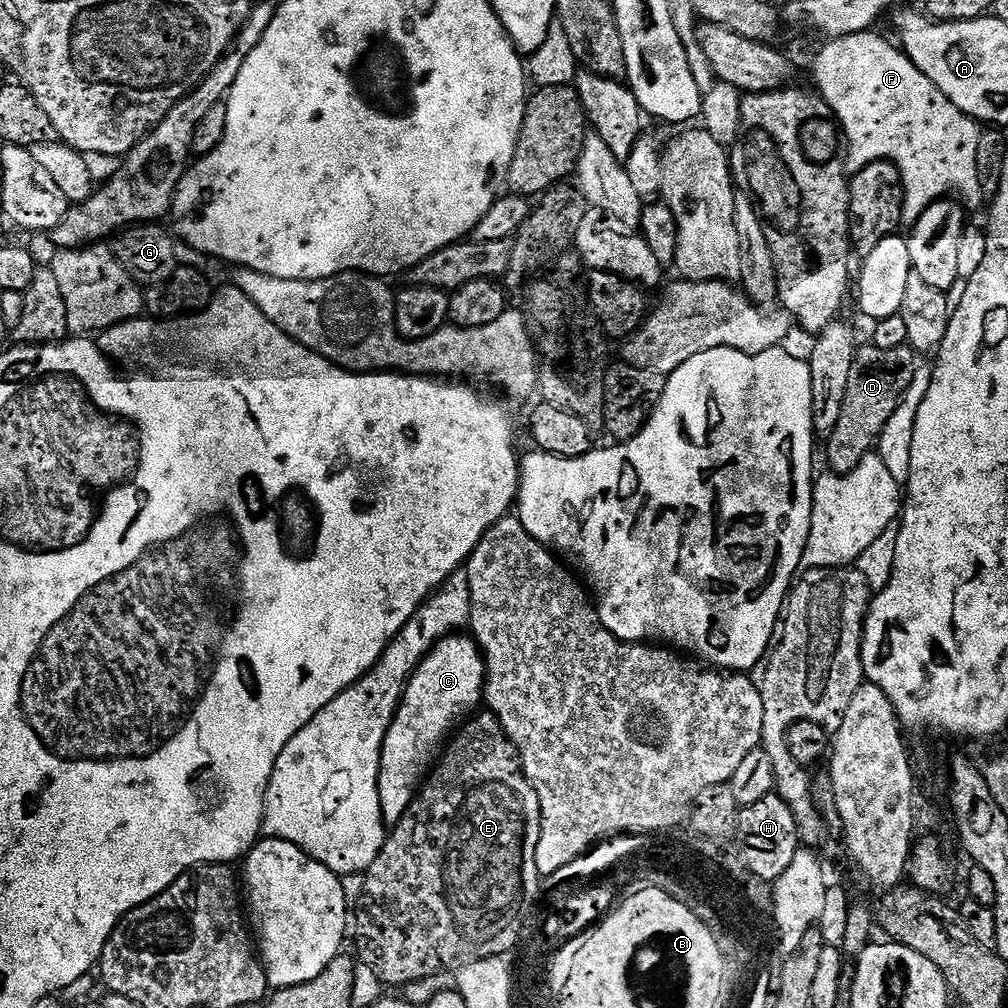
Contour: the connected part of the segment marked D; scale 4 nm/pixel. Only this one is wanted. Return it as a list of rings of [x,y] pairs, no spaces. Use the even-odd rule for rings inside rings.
[[[861,347],[857,351],[850,370],[850,382],[846,386],[846,398],[842,402],[842,414],[838,414],[838,422],[826,440],[829,464],[827,467],[833,473],[854,470],[879,445],[886,422],[890,422],[890,416],[894,414],[894,410],[898,410],[910,382],[914,382],[918,356],[911,347],[894,350],[867,347]]]

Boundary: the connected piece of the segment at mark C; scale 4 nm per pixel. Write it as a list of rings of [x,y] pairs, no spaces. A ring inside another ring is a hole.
[[[453,634],[438,641],[408,677],[404,695],[400,697],[380,751],[378,794],[380,808],[389,825],[396,825],[416,799],[422,781],[434,767],[432,751],[445,743],[446,737],[457,727],[456,720],[463,721],[479,700],[481,703],[485,683],[482,649],[468,634]]]

